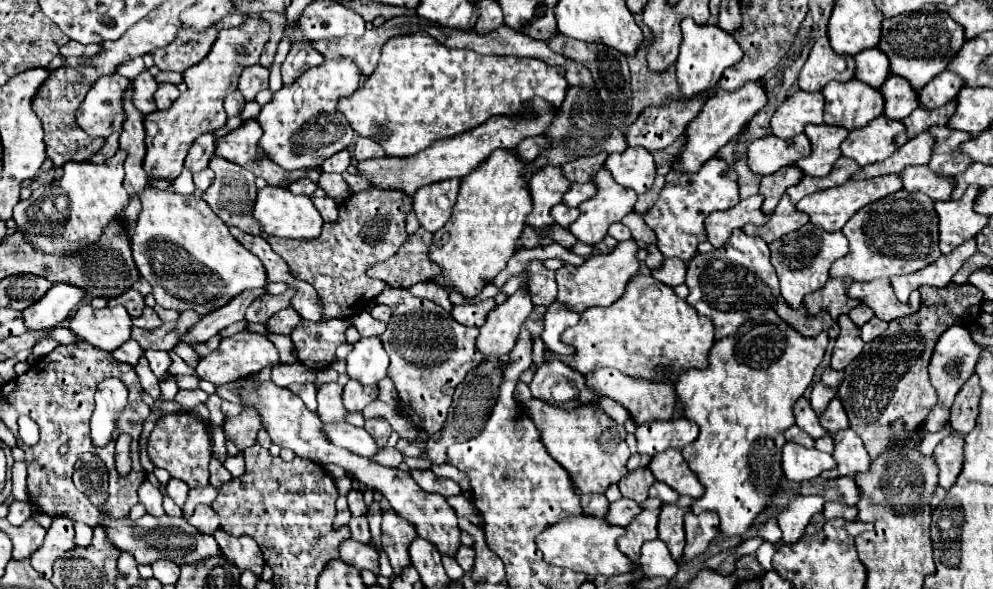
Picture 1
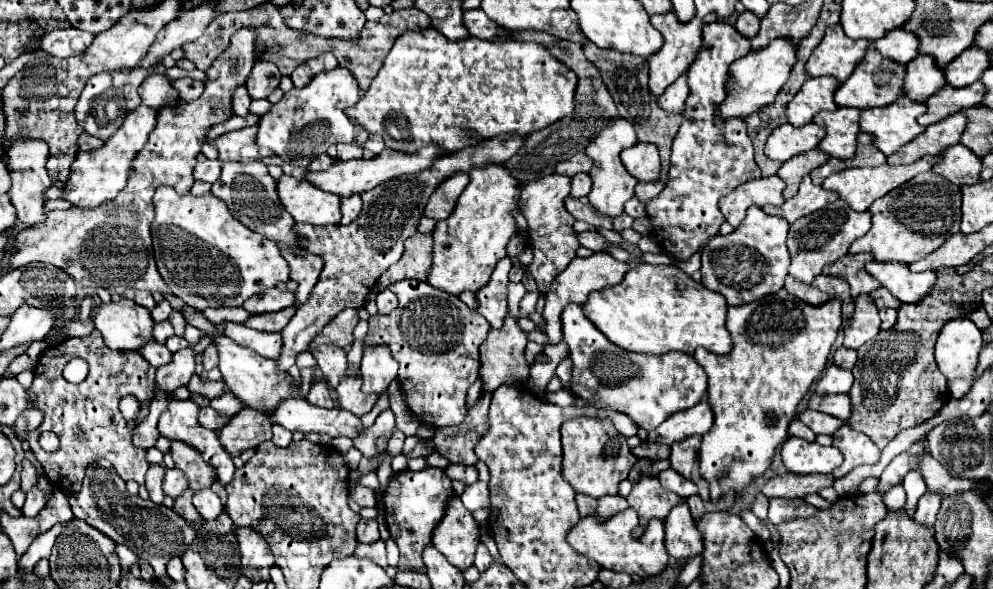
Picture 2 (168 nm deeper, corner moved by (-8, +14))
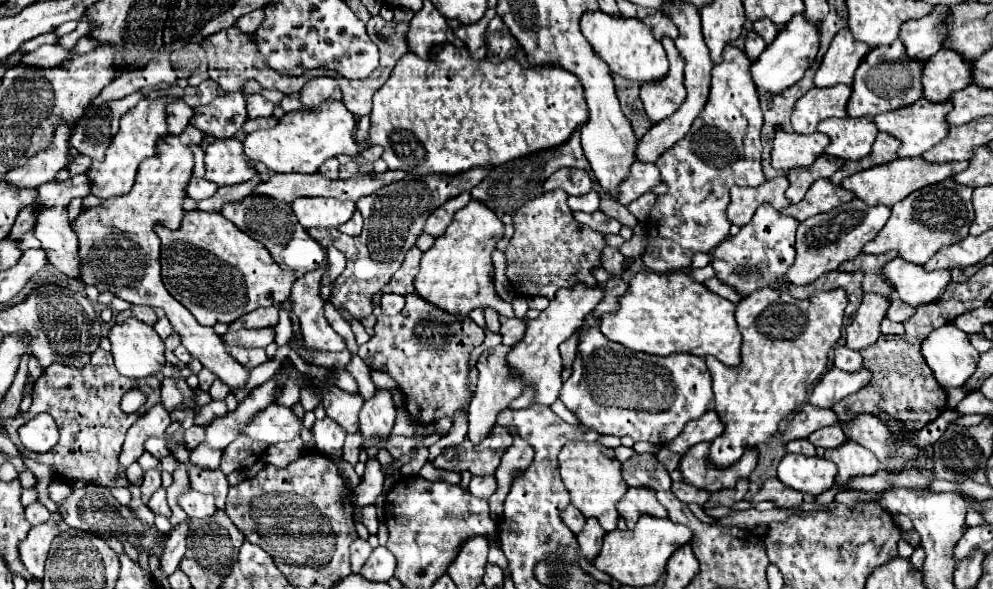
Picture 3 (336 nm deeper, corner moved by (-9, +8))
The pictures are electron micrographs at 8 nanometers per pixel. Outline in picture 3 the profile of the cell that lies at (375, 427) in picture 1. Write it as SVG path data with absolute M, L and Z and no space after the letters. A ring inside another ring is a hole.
M370 456L370 458L366 460L364 482L356 488L356 498L354 498L354 504L356 504L356 506L374 504L376 496L382 492L382 484L384 484L382 464L376 460L376 456Z

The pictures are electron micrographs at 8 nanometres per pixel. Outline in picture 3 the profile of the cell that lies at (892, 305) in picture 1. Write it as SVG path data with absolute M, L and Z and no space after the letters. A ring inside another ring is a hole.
M902 258L890 260L882 268L882 276L894 286L898 298L912 308L938 300L950 282L950 272L926 272L922 266L910 264Z

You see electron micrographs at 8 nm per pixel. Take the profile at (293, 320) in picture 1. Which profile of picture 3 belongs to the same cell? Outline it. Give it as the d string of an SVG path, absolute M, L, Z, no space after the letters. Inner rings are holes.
M260 328L260 330L236 330L224 334L226 344L242 344L246 348L266 348L276 340L274 328Z

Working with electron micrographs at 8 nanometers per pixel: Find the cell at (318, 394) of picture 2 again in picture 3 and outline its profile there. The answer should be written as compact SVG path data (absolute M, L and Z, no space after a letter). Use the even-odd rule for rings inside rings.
M328 416L322 418L322 420L316 420L312 432L316 436L316 446L318 446L320 452L336 456L336 458L342 456L342 446L344 446L346 432L344 432L344 428L340 428L336 424L336 420L332 420Z

